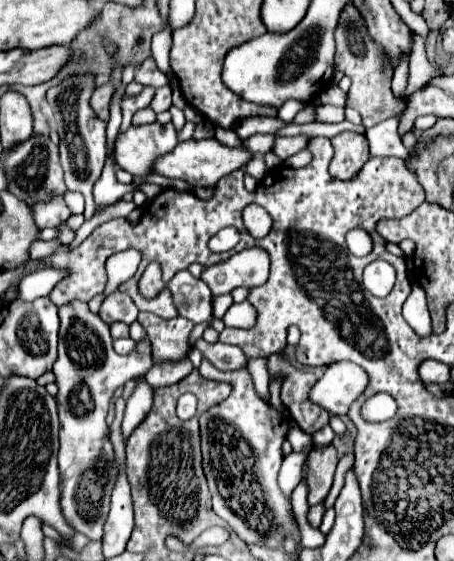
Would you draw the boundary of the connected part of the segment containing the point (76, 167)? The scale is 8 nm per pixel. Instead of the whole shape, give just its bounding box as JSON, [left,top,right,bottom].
[47,75,107,219]

